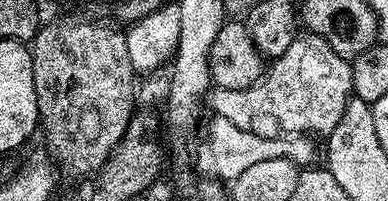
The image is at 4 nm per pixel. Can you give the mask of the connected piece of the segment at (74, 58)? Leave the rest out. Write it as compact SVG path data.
M83 19L80 23L51 23L40 26L39 32L35 35L29 47L31 60L33 61L33 85L37 89L37 109L39 110L39 121L41 124L41 135L47 142L47 147L56 155L54 158L60 164L68 163L75 177L87 177L102 167L108 154L119 144L123 134L132 126L131 114L137 108L137 73L129 61L129 45L127 36L122 30L118 31L115 27L110 27L107 23L94 23L91 19Z

